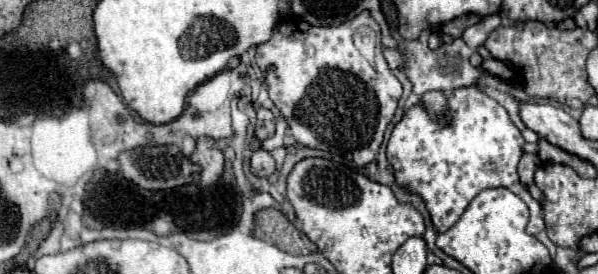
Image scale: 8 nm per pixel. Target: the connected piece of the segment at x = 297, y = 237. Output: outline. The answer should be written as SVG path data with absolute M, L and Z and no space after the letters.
M265 208L255 214L255 236L267 240L289 254L315 254L317 246L291 224L277 208Z

